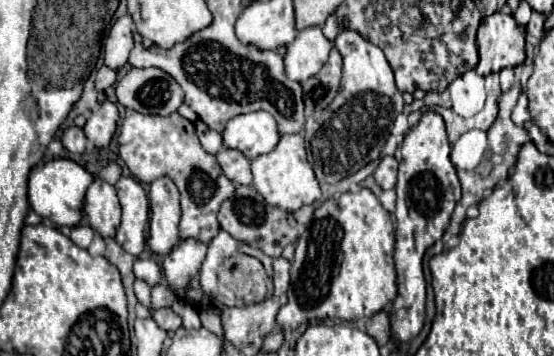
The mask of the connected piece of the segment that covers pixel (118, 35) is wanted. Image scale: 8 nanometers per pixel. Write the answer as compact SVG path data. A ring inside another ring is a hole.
M123 16L113 24L105 40L105 64L113 70L121 68L127 62L129 52L133 50L133 30L131 28L133 28L131 16Z

